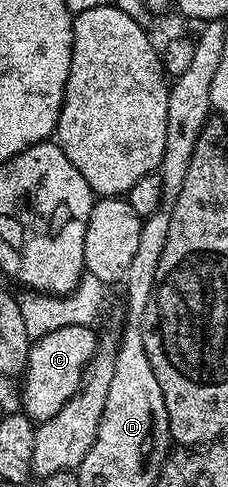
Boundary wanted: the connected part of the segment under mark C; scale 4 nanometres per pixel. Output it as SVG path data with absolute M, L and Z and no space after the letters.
M93 326L57 328L30 345L27 368L20 379L21 406L26 416L40 424L51 420L63 408L79 387L89 362L99 352L99 334Z

